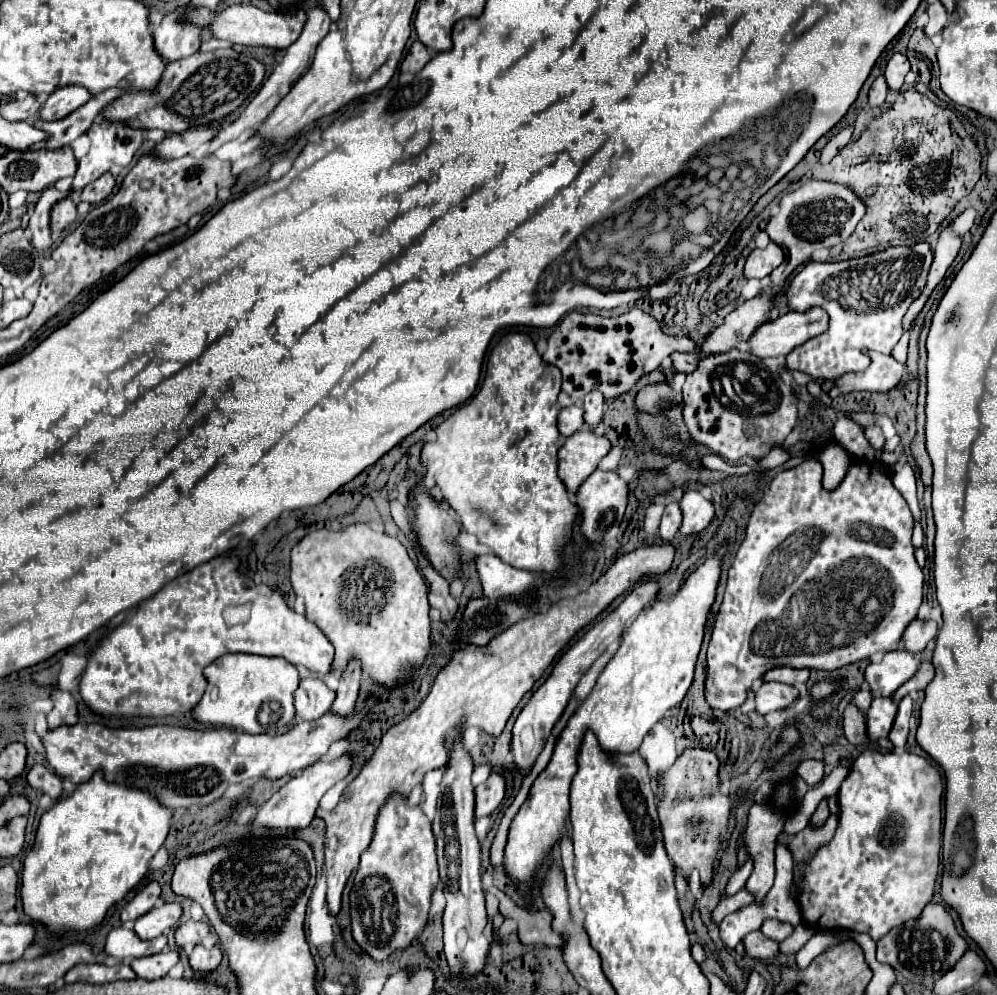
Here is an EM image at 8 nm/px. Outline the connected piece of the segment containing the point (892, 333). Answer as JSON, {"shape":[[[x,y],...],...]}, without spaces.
{"shape":[[[928,243],[890,247],[868,257],[840,263],[810,261],[804,265],[786,291],[788,305],[792,311],[822,307],[830,315],[830,329],[796,347],[796,351],[786,357],[788,369],[808,373],[814,379],[836,379],[844,373],[864,371],[870,365],[870,357],[862,353],[862,349],[890,355],[902,337],[902,317],[910,303],[922,293],[930,265],[932,253]]]}

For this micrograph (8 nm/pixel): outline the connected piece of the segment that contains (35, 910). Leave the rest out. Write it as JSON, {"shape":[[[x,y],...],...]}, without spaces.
{"shape":[[[102,771],[94,773],[86,783],[76,785],[74,793],[58,799],[40,817],[36,841],[24,859],[22,871],[22,905],[26,915],[44,923],[54,933],[82,931],[98,925],[106,911],[124,899],[124,895],[140,883],[148,873],[148,865],[162,847],[174,811],[158,801],[146,789],[134,789],[120,783],[108,783]]]}

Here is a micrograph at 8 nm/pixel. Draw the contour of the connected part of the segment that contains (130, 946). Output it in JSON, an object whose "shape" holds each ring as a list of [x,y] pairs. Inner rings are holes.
{"shape":[[[116,927],[108,933],[106,939],[106,953],[110,957],[144,957],[144,955],[154,955],[160,953],[166,947],[166,937],[156,937],[152,941],[142,941],[132,929],[126,927]]]}

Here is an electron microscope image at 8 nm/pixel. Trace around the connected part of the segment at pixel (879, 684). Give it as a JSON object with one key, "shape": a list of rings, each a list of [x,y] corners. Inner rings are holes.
{"shape":[[[890,651],[878,663],[866,667],[864,679],[874,697],[890,697],[918,669],[918,661],[908,651]]]}

